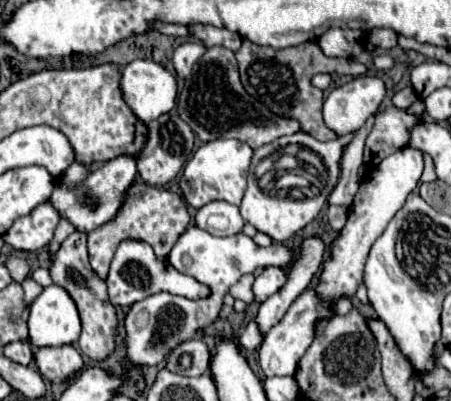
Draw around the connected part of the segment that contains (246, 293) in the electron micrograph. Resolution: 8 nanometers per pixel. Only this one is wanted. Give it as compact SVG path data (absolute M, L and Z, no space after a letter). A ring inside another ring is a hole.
M244 274L244 276L230 288L230 294L232 294L234 298L240 298L240 300L244 300L246 304L250 304L250 302L254 300L252 282L254 282L254 276L252 276L252 274Z

